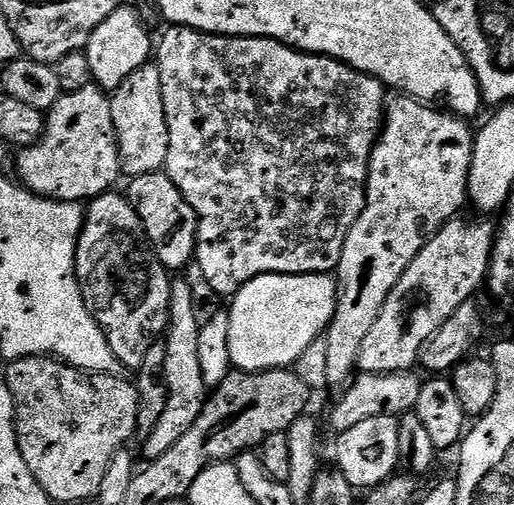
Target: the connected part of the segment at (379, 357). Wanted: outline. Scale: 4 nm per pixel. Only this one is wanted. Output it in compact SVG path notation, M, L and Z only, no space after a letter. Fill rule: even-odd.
M487 217L463 218L451 219L428 238L421 253L413 257L401 281L397 281L389 293L373 330L361 344L358 370L362 374L392 375L395 371L412 370L420 362L423 346L435 336L437 329L441 329L465 301L473 298L478 287L484 286L497 227Z

